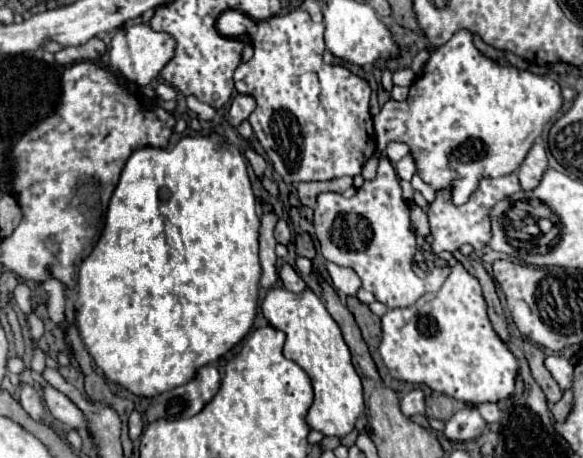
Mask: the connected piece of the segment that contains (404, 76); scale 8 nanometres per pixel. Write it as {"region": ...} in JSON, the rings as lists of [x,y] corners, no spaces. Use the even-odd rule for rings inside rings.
{"region":[[[408,68],[396,70],[394,76],[392,76],[392,80],[394,80],[396,86],[410,86],[414,82],[414,78],[416,78],[416,74],[412,70],[408,70]]]}

